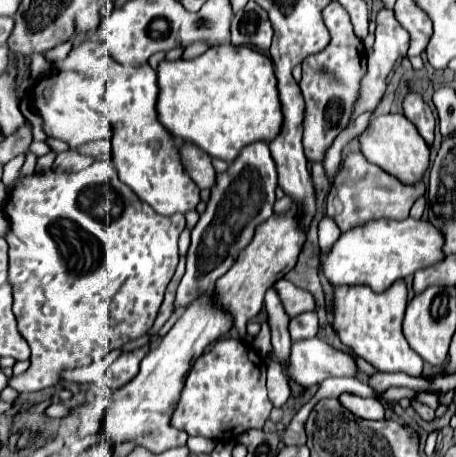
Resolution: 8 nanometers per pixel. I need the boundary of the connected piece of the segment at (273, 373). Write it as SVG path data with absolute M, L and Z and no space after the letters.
M271 358L269 366L267 366L267 390L269 390L269 400L273 402L275 408L281 408L291 396L287 378L283 376L281 366L275 358Z

